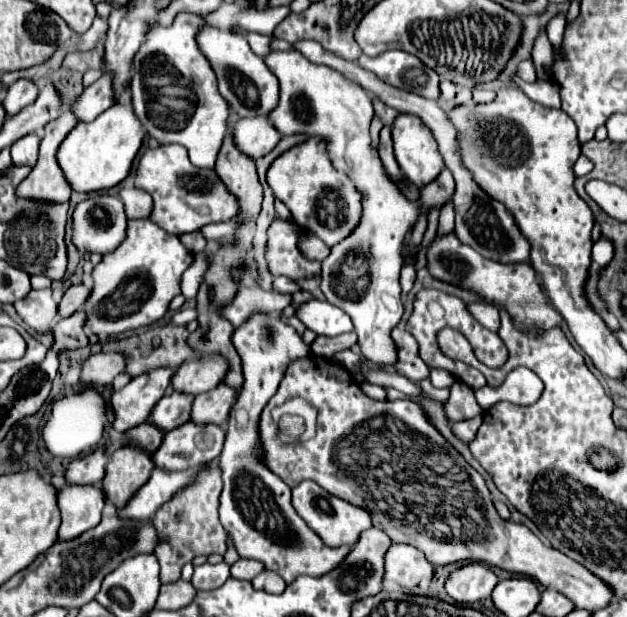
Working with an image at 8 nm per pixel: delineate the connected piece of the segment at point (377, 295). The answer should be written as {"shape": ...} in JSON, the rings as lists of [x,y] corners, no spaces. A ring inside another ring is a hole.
{"shape":[[[272,51],[266,59],[268,69],[278,77],[280,81],[280,103],[278,107],[268,115],[278,127],[282,135],[310,135],[310,137],[320,137],[326,141],[326,151],[330,155],[330,161],[336,169],[346,173],[358,191],[362,193],[362,215],[354,231],[336,243],[330,249],[330,255],[322,261],[322,273],[320,273],[320,289],[326,297],[328,303],[336,307],[344,307],[344,311],[350,315],[354,329],[358,333],[358,345],[360,345],[360,355],[372,363],[380,365],[392,365],[396,363],[396,347],[394,341],[390,339],[390,331],[394,325],[398,325],[402,317],[402,289],[400,289],[400,269],[402,269],[402,243],[406,235],[412,231],[420,215],[428,215],[430,209],[440,209],[446,205],[452,195],[454,195],[454,177],[450,169],[444,169],[438,179],[426,187],[420,189],[418,201],[410,201],[404,197],[404,193],[390,181],[390,177],[384,171],[384,165],[378,157],[378,149],[372,147],[370,139],[370,121],[374,115],[372,109],[372,99],[370,95],[354,81],[350,81],[346,75],[340,71],[334,71],[326,65],[316,65],[308,61],[304,55],[298,51]]]}

